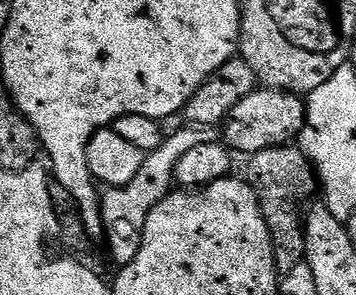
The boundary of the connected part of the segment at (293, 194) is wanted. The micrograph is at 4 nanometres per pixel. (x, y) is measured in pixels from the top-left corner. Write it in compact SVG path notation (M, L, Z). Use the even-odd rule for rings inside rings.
M295 144L278 146L277 148L265 148L261 152L250 155L246 159L246 162L247 174L245 173L245 180L253 188L253 192L259 201L261 212L265 216L265 224L269 228L271 239L273 240L277 268L279 269L280 275L286 276L293 268L304 265L307 256L305 236L303 235L304 219L301 217L301 210L299 214L299 202L313 197L315 190L317 194L317 175L315 168L302 149Z

